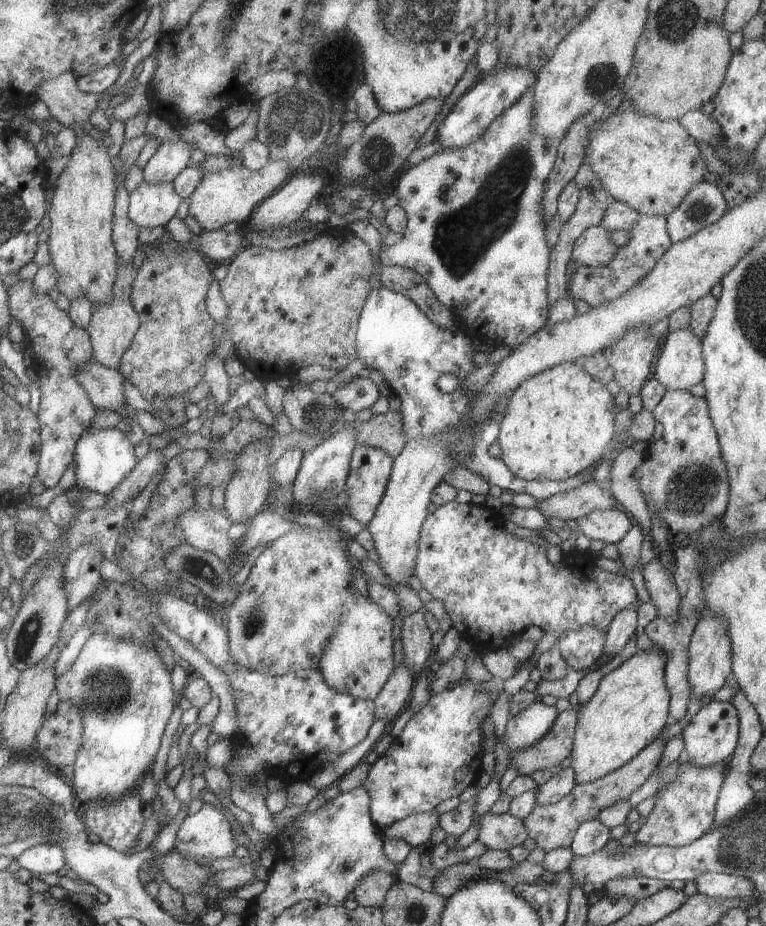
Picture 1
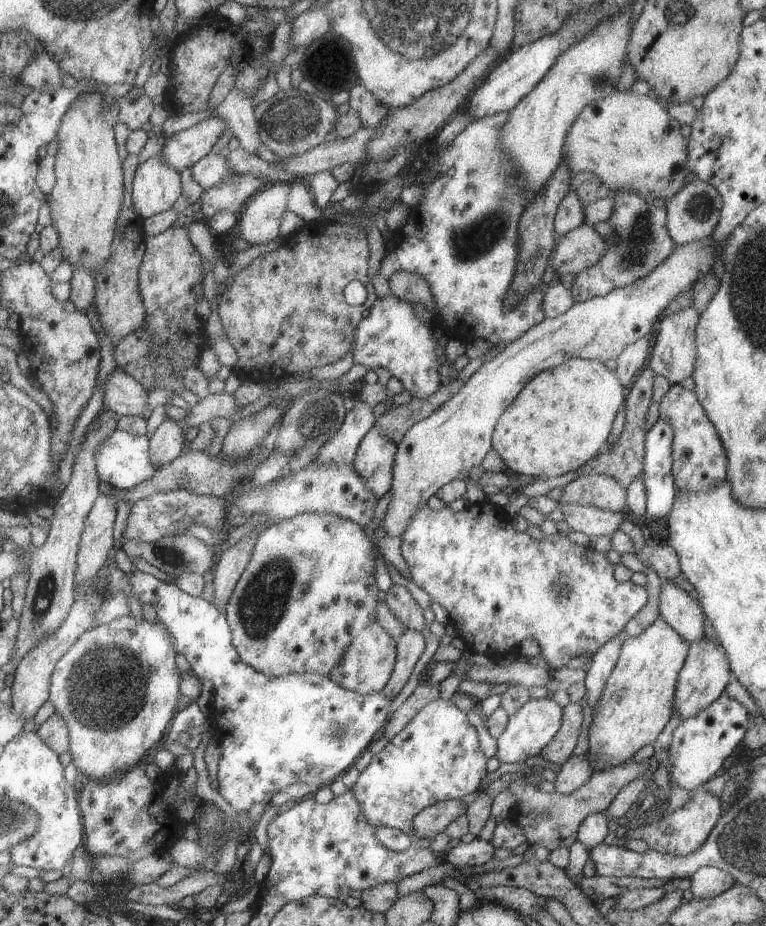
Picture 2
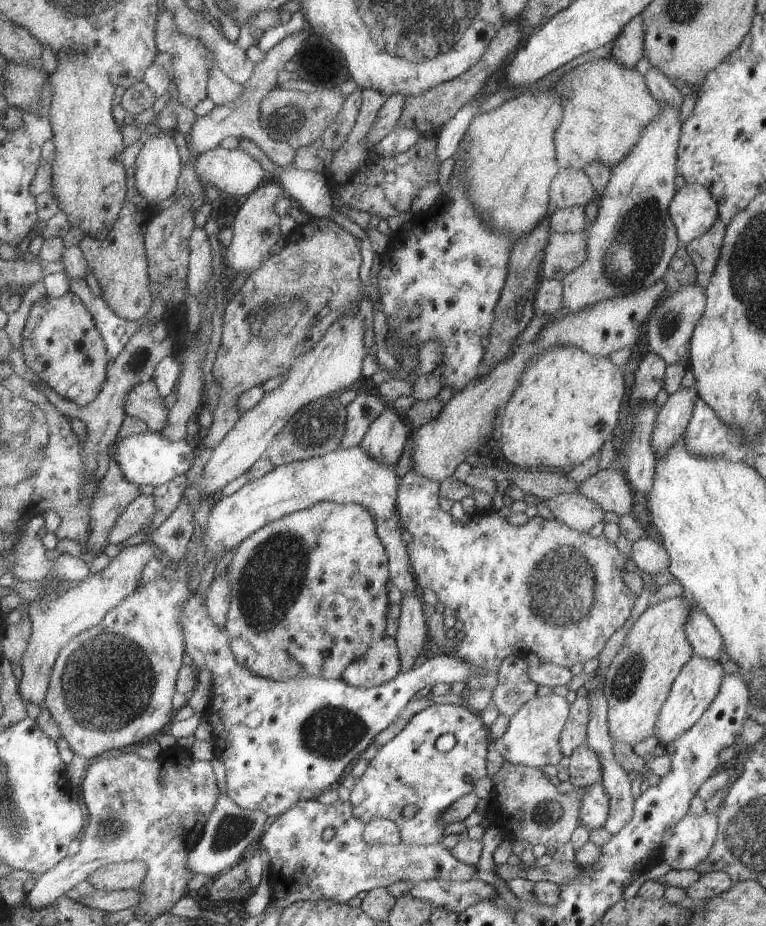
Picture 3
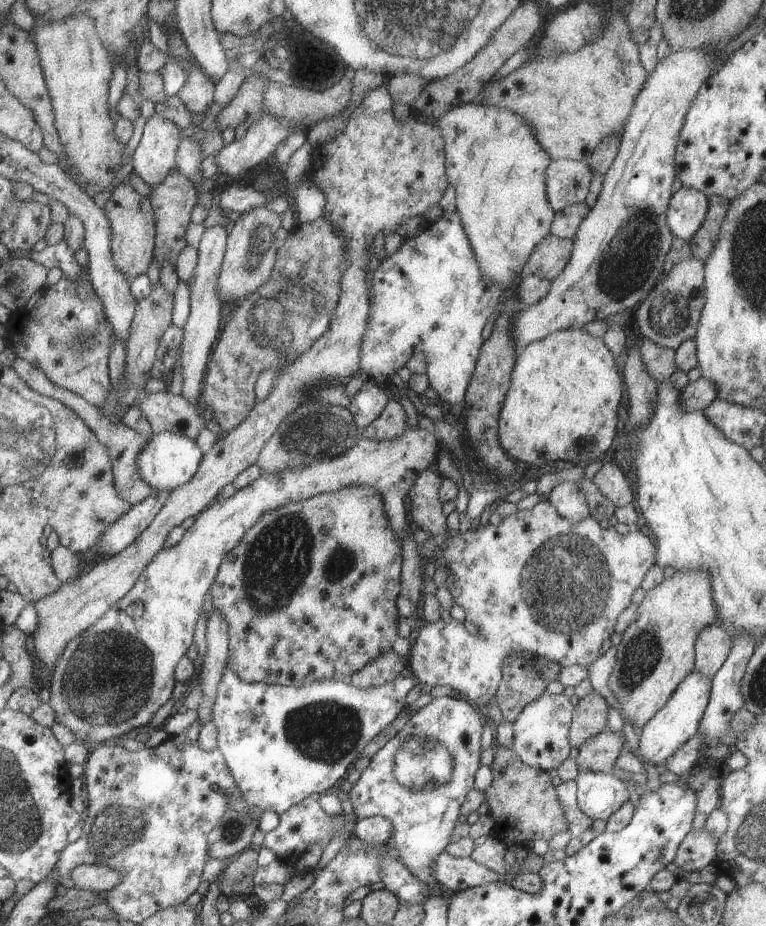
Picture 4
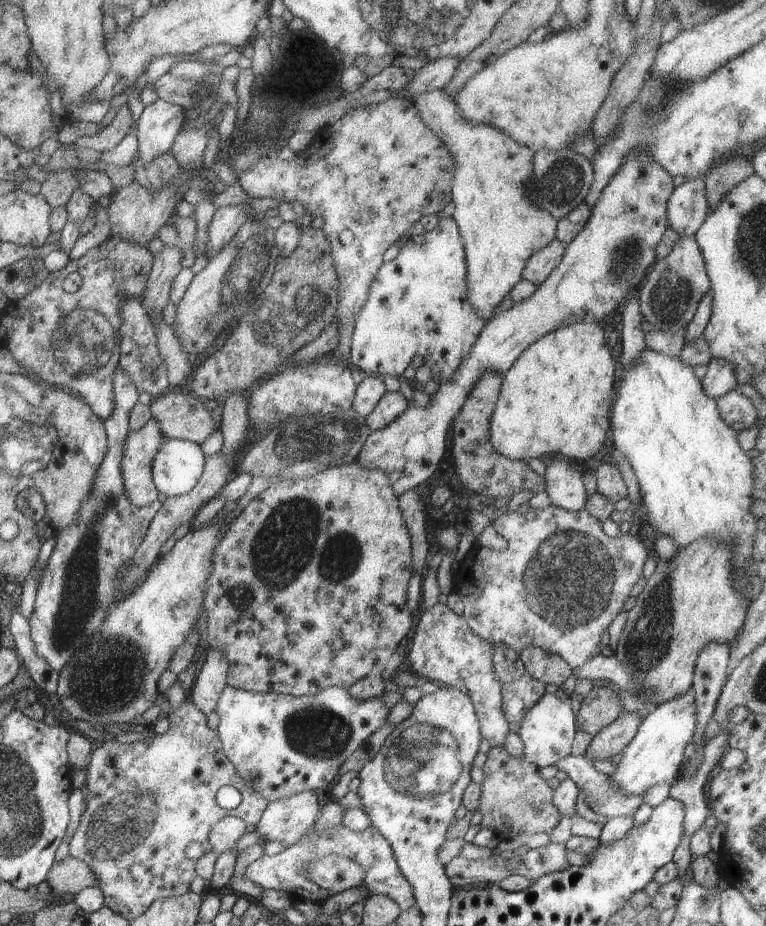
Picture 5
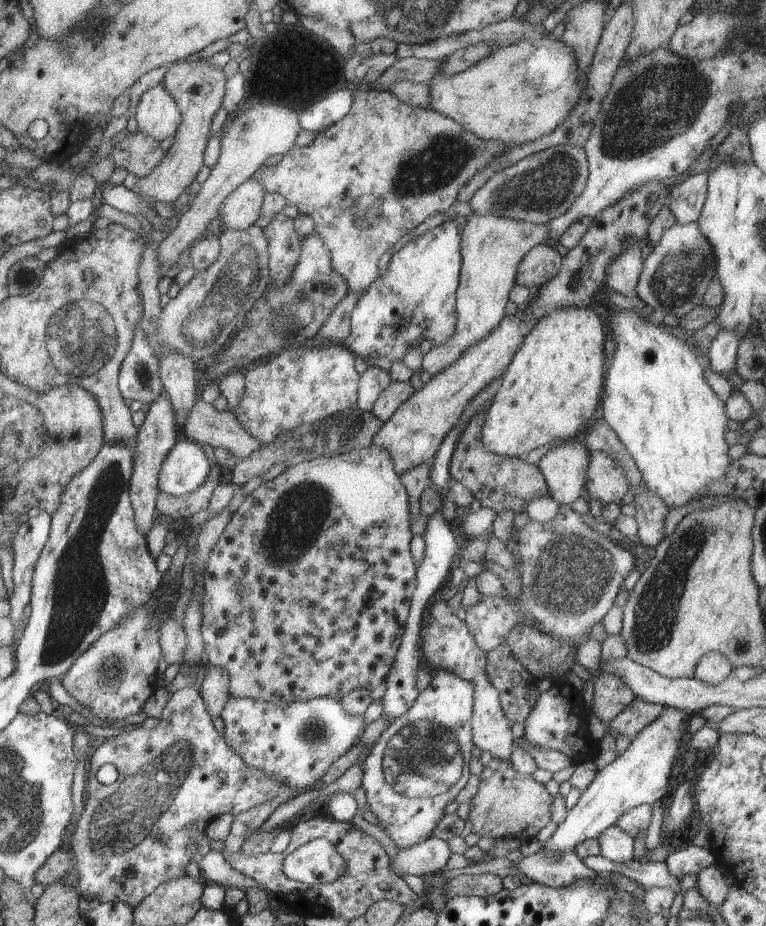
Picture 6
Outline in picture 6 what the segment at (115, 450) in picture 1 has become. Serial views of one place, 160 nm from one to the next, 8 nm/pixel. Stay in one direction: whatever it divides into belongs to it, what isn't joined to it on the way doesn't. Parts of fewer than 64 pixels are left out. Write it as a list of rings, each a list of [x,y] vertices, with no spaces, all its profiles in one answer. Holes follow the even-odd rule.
[[[191,439],[178,440],[162,463],[158,488],[175,497],[192,493],[206,482],[208,472],[210,462],[204,456],[202,444],[198,446]]]

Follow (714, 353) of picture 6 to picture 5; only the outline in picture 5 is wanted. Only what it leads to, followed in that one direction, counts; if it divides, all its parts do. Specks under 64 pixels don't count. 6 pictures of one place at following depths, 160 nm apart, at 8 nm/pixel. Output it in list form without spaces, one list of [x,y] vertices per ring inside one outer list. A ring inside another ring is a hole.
[[[712,359],[708,364],[708,370],[701,383],[704,392],[713,399],[737,389],[736,375],[731,364],[724,360]]]

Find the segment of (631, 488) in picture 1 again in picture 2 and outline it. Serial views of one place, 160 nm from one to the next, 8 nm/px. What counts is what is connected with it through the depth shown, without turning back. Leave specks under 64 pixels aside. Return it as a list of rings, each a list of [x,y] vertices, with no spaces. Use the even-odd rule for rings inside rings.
[[[650,367],[640,370],[636,382],[626,397],[626,421],[624,430],[618,438],[618,441],[612,444],[610,450],[600,453],[593,459],[590,459],[577,472],[577,478],[582,475],[601,474],[610,478],[615,478],[626,490],[634,479],[638,479],[643,473],[643,460],[645,453],[645,418],[652,404],[651,398],[653,389],[653,380],[656,375]]]

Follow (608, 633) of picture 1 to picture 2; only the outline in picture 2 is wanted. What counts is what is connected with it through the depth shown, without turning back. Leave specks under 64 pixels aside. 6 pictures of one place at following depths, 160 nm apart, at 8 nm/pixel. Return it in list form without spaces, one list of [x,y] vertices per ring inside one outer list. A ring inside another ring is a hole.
[[[625,633],[613,636],[591,656],[590,670],[586,673],[583,681],[587,690],[585,697],[592,710],[604,690],[608,677],[613,674],[613,668],[619,659],[625,638]]]

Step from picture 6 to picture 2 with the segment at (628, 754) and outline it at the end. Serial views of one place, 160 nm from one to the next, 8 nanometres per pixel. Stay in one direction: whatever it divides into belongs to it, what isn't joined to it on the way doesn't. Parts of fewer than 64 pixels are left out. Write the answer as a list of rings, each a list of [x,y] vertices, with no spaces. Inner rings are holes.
[[[708,639],[695,640],[689,643],[686,660],[677,676],[675,699],[673,700],[674,711],[683,720],[698,714],[701,710],[704,710],[704,707],[712,704],[725,692],[725,688],[731,681],[730,674],[728,657],[720,643]]]

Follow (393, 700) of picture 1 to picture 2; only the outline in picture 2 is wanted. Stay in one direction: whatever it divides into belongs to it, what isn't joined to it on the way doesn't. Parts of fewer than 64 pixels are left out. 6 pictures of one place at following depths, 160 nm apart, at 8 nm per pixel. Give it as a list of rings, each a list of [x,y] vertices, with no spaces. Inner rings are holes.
[[[404,631],[405,634],[397,640],[395,646],[397,653],[391,678],[387,682],[387,686],[381,690],[383,695],[387,695],[392,700],[400,694],[404,684],[408,682],[408,678],[425,648],[425,639],[422,633]]]

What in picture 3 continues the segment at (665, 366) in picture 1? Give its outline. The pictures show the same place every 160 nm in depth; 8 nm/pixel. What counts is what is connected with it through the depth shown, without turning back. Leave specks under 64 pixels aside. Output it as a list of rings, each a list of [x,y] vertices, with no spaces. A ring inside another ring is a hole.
[[[694,282],[688,286],[681,287],[671,295],[664,296],[662,300],[651,310],[645,324],[644,334],[650,353],[657,354],[664,359],[668,365],[676,363],[688,363],[689,342],[693,330],[703,315],[706,306],[705,292]]]

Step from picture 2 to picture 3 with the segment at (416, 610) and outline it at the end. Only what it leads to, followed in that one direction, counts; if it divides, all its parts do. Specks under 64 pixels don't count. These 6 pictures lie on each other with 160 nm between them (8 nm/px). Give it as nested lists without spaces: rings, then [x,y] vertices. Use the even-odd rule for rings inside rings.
[[[360,446],[336,449],[319,457],[280,465],[259,479],[248,481],[232,495],[220,498],[210,510],[207,528],[202,530],[201,542],[206,552],[206,564],[246,541],[269,522],[283,516],[326,501],[344,505],[352,503],[366,507],[375,519],[379,538],[384,542],[390,559],[392,584],[400,590],[403,598],[404,595],[417,594],[419,589],[415,584],[406,544],[400,537],[403,529],[396,510],[399,482],[395,466],[389,467],[378,462]]]

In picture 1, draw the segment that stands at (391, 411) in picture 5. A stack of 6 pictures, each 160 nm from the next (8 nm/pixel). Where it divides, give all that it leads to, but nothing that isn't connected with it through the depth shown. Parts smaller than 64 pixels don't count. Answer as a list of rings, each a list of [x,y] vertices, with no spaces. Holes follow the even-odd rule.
[[[356,445],[352,453],[349,473],[344,487],[344,492],[347,498],[350,499],[346,512],[365,527],[375,516],[375,510],[378,508],[384,494],[386,494],[387,485],[390,484],[392,467],[393,458],[386,451]]]

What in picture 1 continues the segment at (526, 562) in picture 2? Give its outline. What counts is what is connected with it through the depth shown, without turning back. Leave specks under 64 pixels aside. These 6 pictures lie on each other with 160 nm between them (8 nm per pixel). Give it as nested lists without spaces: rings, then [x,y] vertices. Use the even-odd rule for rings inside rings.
[[[454,500],[427,515],[421,530],[414,575],[433,598],[442,602],[452,626],[460,634],[499,648],[507,647],[511,638],[518,637],[529,626],[538,626],[545,632],[545,644],[555,644],[554,640],[564,633],[580,630],[583,626],[606,631],[616,614],[640,603],[631,579],[600,570],[590,552],[575,550],[572,554],[564,554],[560,568],[554,568],[546,557],[545,546],[511,536],[504,528],[504,519],[496,513],[497,508],[491,503],[478,506]]]

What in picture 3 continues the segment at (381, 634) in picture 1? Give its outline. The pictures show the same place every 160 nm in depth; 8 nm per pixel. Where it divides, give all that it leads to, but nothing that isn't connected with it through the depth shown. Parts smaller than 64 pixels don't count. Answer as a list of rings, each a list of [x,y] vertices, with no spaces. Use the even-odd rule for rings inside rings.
[[[386,637],[372,645],[359,660],[351,662],[342,680],[355,687],[369,689],[391,681],[401,672],[401,658],[394,637]]]

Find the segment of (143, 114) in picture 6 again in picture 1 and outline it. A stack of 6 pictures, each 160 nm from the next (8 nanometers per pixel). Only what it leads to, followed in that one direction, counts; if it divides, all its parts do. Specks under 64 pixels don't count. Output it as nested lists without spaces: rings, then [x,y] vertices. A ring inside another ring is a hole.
[[[144,180],[129,194],[128,218],[140,226],[166,226],[180,206],[180,194],[172,183],[149,183]]]

